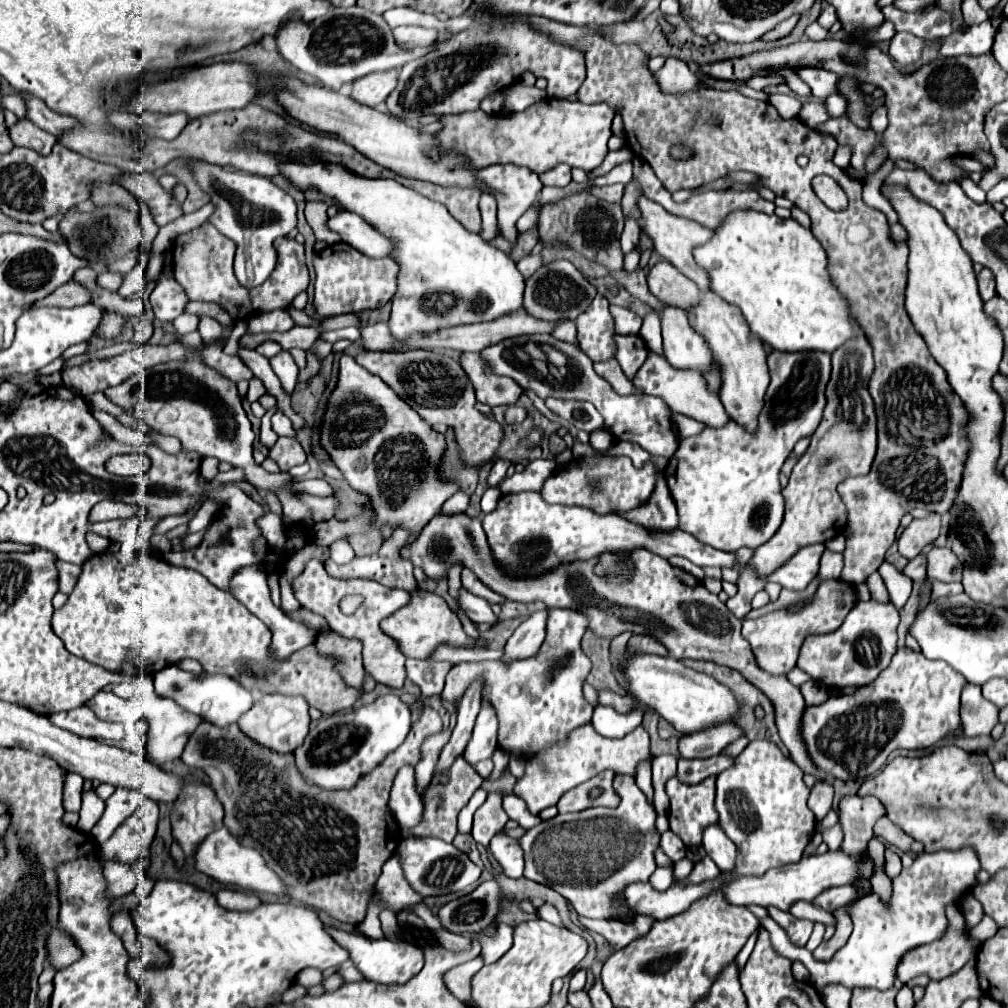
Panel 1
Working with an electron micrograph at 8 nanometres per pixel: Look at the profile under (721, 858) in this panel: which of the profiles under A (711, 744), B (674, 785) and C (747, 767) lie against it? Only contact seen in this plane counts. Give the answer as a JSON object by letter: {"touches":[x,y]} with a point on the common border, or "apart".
{"A":"apart","B":{"touches":[703,831]},"C":{"touches":[734,845]}}

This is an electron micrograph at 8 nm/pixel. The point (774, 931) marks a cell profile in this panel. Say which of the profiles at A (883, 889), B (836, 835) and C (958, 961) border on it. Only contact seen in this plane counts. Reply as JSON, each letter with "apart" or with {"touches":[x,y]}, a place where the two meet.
{"A":{"touches":[891,890]},"B":"apart","C":{"touches":[928,942]}}

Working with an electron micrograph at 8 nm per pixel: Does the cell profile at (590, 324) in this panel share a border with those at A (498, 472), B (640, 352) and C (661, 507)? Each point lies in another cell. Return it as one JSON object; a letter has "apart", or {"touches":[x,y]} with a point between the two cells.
{"A":"apart","B":{"touches":[616,346]},"C":"apart"}

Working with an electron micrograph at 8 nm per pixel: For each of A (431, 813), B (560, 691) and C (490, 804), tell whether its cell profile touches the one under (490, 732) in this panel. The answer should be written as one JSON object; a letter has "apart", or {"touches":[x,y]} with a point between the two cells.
{"A":{"touches":[466,760]},"B":{"touches":[496,717]},"C":"apart"}

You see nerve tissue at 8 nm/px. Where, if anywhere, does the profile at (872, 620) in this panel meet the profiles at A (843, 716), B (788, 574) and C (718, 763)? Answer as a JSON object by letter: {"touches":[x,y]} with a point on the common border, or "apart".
{"A":{"touches":[881,671]},"B":"apart","C":"apart"}

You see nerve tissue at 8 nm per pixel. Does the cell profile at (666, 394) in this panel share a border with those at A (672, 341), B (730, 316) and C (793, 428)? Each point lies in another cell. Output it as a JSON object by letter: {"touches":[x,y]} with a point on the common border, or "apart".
{"A":{"touches":[681,368]},"B":{"touches":[723,407]},"C":{"touches":[717,427]}}

